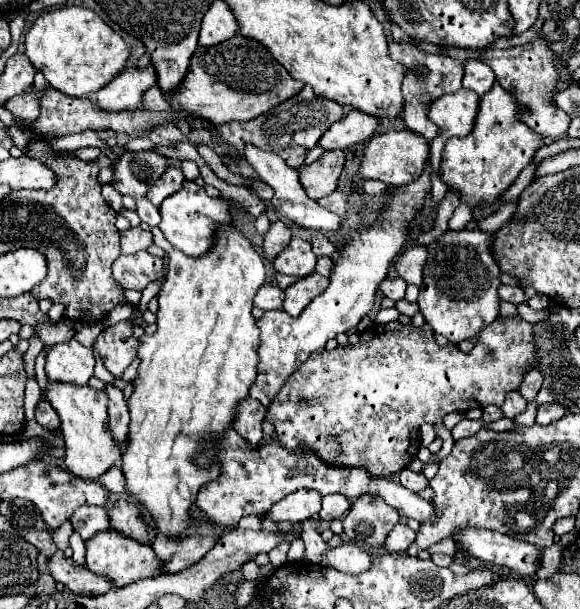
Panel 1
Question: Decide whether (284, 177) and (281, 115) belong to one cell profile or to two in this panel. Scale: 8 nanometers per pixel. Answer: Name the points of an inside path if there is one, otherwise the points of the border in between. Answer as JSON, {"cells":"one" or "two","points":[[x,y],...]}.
{"cells":"two","points":[[243,153],[243,147],[247,143],[252,143],[262,150],[267,150],[281,156],[290,168],[299,169]]}

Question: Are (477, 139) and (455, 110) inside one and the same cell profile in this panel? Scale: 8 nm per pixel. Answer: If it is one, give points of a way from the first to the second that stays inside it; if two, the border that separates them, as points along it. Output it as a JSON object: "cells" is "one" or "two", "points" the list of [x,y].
{"cells":"two","points":[[448,189],[447,184],[442,180],[441,173],[442,152],[444,151],[446,140],[467,136],[472,131],[481,97]]}

